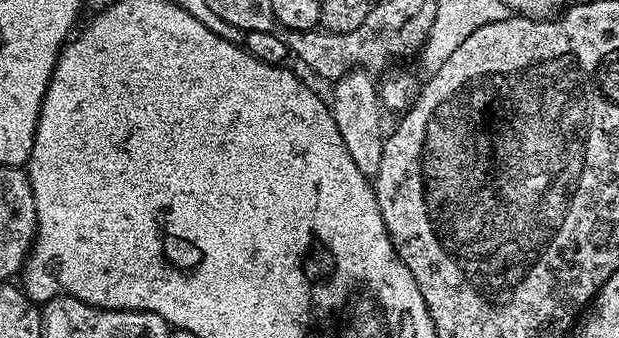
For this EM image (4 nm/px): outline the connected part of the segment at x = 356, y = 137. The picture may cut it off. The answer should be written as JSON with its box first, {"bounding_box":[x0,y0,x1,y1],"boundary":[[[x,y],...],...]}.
{"bounding_box":[330,69,386,178],"boundary":[[[352,69],[351,72],[344,73],[333,83],[330,107],[335,126],[338,127],[342,142],[345,143],[354,166],[357,166],[364,176],[374,178],[378,172],[379,163],[382,162],[382,146],[386,132],[385,129],[382,130],[383,111],[378,86],[371,79],[373,80],[371,73],[365,69]]]}

